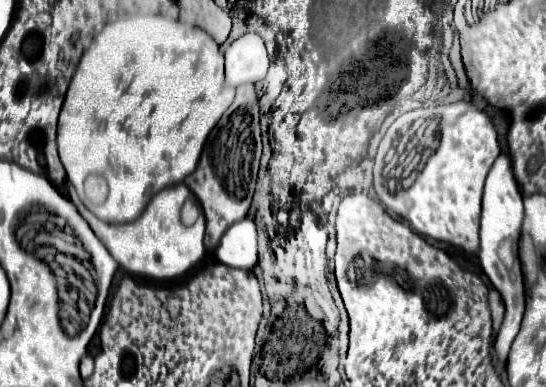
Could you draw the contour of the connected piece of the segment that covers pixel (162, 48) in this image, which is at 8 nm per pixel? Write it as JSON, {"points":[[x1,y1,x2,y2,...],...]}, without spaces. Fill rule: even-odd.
{"points":[[128,16,116,22,110,22,104,26,104,30,92,40,92,44,84,50,80,64,72,76,72,82,68,86,68,92,64,96,64,106,60,110,60,118,58,118,58,154,60,160,66,168,66,178,74,184,76,192,80,194,80,200,84,202,84,206,96,214,100,220,108,222,108,224,120,224,120,222,132,222,136,220,142,210,146,208,146,204,150,202,150,198,160,192,162,188,180,184,190,172,194,172,202,146,210,134,210,130,218,124,220,116,224,114,224,110,232,104,234,100,234,90,224,88,224,56,218,50,218,44,206,36,206,32,202,32,202,28,196,28,192,24,184,24,184,22,176,22,176,20,168,20,162,16],[88,176,100,176,104,180,102,186,106,186,106,198,102,204,94,204,86,198,84,192,86,190,86,180]]}

